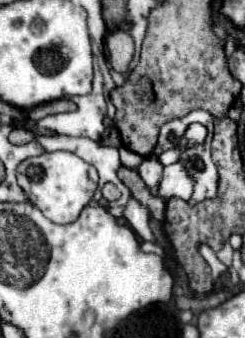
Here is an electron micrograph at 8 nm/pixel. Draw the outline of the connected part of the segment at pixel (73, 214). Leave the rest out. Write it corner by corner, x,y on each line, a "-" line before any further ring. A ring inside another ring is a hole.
44,152
36,158
26,158
18,166
20,188
26,192
28,200
38,206
42,214
54,224
74,222
80,216
82,208
92,200
96,182
96,168
72,152

